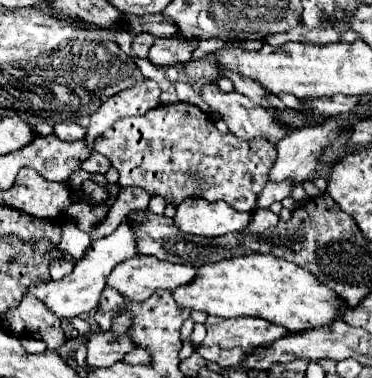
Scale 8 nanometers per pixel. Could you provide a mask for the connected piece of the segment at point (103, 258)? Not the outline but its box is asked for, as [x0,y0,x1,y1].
[28,220,138,320]

